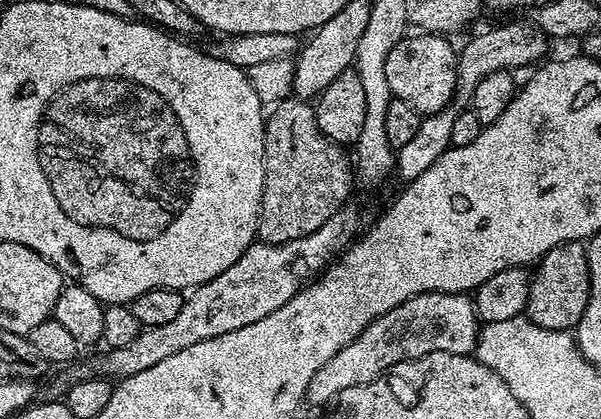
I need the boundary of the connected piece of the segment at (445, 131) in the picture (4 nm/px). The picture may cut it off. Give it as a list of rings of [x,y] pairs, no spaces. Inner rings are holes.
[[[508,21],[505,25],[496,25],[493,29],[470,38],[464,49],[462,45],[456,59],[456,90],[452,93],[450,103],[442,111],[421,116],[414,139],[410,139],[410,143],[406,143],[406,147],[402,147],[395,154],[394,173],[395,176],[401,177],[401,182],[407,183],[418,179],[418,175],[422,175],[422,171],[426,171],[426,167],[430,167],[434,159],[438,159],[450,148],[450,130],[454,128],[454,119],[458,119],[458,115],[471,106],[474,87],[486,75],[520,69],[523,65],[535,66],[545,60],[544,52],[548,49],[550,38],[547,33],[540,30],[539,25],[528,21]]]

